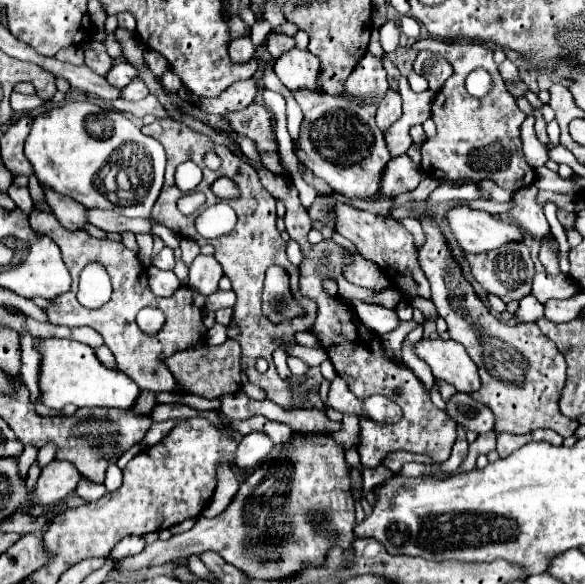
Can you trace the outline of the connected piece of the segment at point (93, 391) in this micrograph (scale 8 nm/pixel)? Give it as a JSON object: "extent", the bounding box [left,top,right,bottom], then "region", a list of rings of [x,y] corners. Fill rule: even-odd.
{"extent":[34,338,140,410],"region":[[[36,338],[34,346],[42,356],[38,386],[42,394],[42,404],[48,408],[62,410],[66,404],[74,404],[78,408],[108,406],[128,410],[134,404],[136,396],[140,394],[140,388],[134,384],[134,380],[130,380],[126,374],[118,370],[106,368],[102,362],[98,362],[92,348],[82,342],[62,338]]]}

